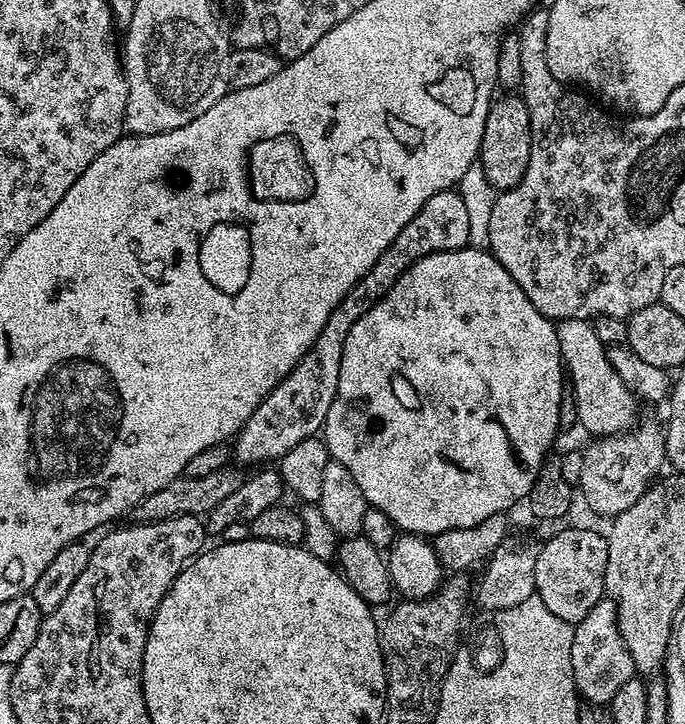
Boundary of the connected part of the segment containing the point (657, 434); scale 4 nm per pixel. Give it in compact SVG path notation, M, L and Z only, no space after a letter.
M637 423L627 432L614 436L593 439L589 448L583 449L585 462L578 492L584 495L588 508L600 516L614 518L622 510L630 510L638 498L661 475L660 467L665 467L664 434L661 425Z

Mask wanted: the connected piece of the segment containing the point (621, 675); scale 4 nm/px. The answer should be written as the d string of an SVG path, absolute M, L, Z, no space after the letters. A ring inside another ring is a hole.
M607 598L600 600L582 622L574 626L574 630L571 669L574 670L576 691L581 701L611 705L618 689L637 675L636 665L618 630L616 604Z

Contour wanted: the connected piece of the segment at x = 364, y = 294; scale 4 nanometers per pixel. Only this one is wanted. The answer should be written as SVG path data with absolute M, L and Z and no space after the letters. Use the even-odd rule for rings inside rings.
M449 190L434 194L434 198L430 198L430 202L426 202L426 206L422 206L422 210L418 210L418 214L414 214L414 218L410 218L410 222L406 222L406 226L402 226L402 234L398 234L398 238L394 238L394 242L390 242L390 246L384 251L382 258L378 258L378 262L374 262L374 266L370 266L370 270L358 281L356 287L346 294L346 298L342 298L342 302L338 302L338 306L330 314L326 326L322 326L318 338L308 347L308 353L298 361L294 370L290 370L290 374L286 374L286 378L282 378L278 382L278 386L274 390L270 390L270 394L266 394L266 398L260 403L258 410L254 410L254 414L250 414L248 421L241 426L234 437L235 463L237 465L256 464L252 466L260 466L263 465L260 464L263 460L279 461L280 457L285 456L290 450L294 450L294 446L298 446L298 442L317 435L323 429L326 414L330 414L330 402L334 402L334 394L338 390L338 370L342 370L342 350L346 346L346 334L354 326L354 322L358 322L358 318L362 318L362 314L366 314L366 310L375 306L376 301L381 300L391 290L394 282L398 282L398 278L402 274L406 274L406 270L410 270L410 266L414 266L414 262L435 252L449 252L469 247L469 238L470 221L466 214L466 205L462 202L459 191Z

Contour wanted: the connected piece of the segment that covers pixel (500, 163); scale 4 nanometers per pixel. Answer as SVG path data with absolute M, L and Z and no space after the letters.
M500 94L493 99L490 110L486 114L486 126L482 130L482 146L478 162L484 168L490 186L497 190L516 188L518 182L526 174L526 166L530 166L530 110L526 106L523 95Z

